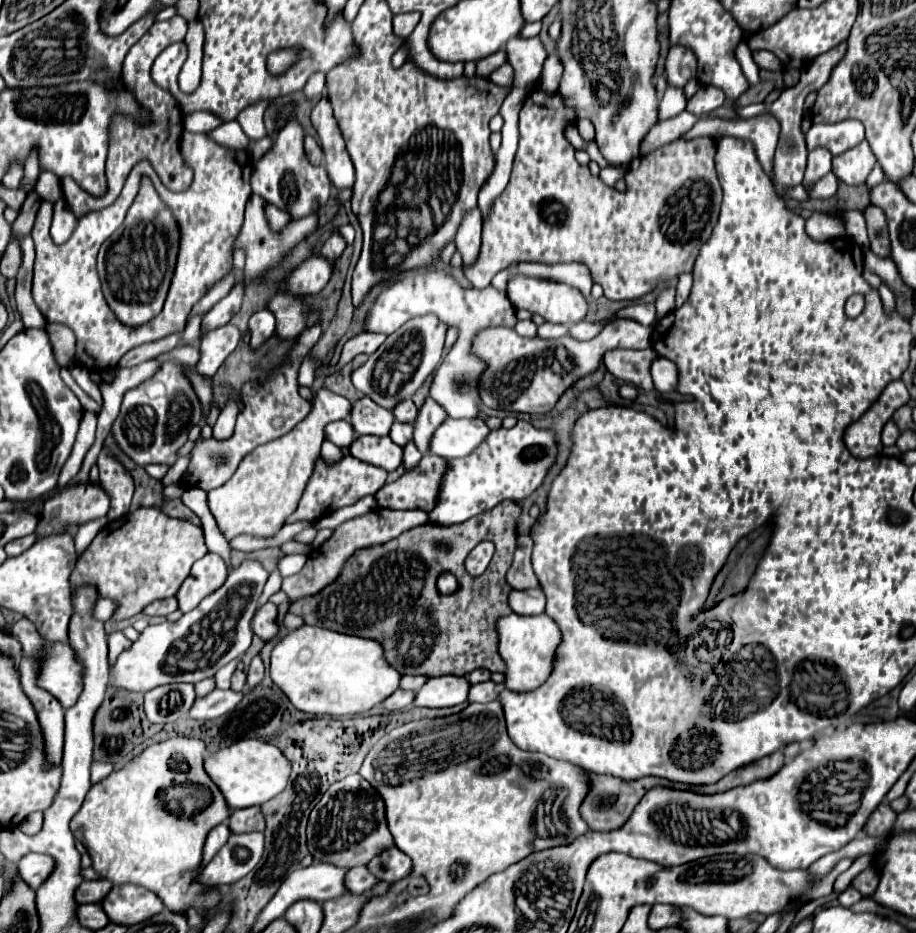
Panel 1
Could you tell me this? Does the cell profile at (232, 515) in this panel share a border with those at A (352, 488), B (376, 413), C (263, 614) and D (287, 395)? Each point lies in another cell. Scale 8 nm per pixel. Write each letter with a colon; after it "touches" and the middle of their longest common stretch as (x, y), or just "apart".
A: touches (305, 488)
B: touches (350, 411)
C: apart
D: touches (259, 445)

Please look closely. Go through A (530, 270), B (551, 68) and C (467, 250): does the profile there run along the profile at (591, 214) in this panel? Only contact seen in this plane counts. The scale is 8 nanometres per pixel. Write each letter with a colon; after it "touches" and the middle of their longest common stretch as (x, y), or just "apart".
A: touches (547, 264)
B: touches (546, 90)
C: touches (479, 249)

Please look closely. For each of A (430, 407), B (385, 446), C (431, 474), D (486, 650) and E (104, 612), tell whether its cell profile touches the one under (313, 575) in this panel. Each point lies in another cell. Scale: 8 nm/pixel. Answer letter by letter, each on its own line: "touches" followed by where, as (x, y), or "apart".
A: apart
B: apart
C: touches (402, 509)
D: touches (351, 557)
E: apart

